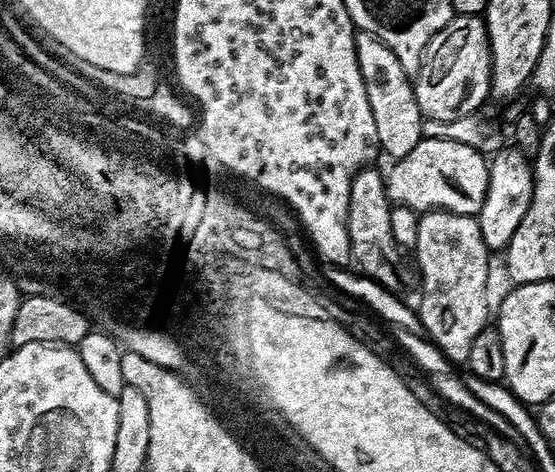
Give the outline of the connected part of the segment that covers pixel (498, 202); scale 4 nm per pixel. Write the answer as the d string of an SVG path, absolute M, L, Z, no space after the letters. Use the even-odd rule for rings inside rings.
M503 146L490 156L486 202L482 202L478 217L482 238L490 250L507 248L510 238L514 238L514 230L518 230L522 218L526 218L526 210L530 210L534 194L532 166L533 161L515 146Z

